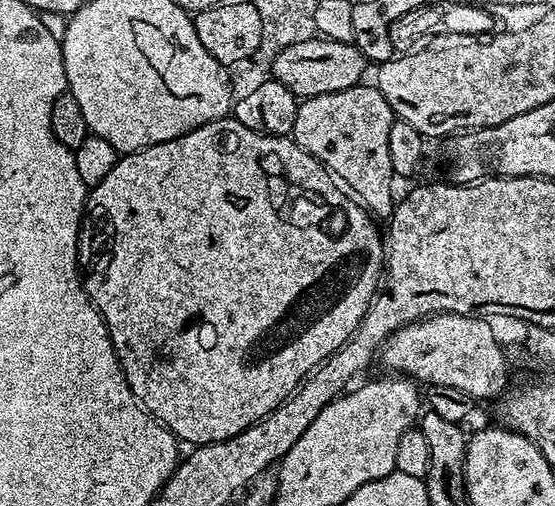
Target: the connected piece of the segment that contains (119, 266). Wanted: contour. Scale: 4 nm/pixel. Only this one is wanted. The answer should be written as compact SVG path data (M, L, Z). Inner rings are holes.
M229 115L220 117L217 121L206 123L178 139L170 139L166 143L158 143L157 145L148 145L137 153L123 154L110 171L110 175L106 175L106 179L102 179L102 183L91 186L84 202L84 217L80 220L78 268L82 274L84 290L88 292L88 298L92 300L92 304L95 305L96 310L102 315L102 319L106 323L108 337L112 340L116 358L126 375L126 383L132 394L136 396L138 404L155 421L165 425L181 442L189 441L189 446L192 447L209 445L210 443L218 443L222 439L230 439L234 435L246 431L246 427L250 427L261 421L266 415L270 415L270 411L277 409L290 394L300 388L300 384L312 370L317 369L330 355L334 355L334 351L338 351L338 347L342 347L342 343L346 343L350 339L350 335L354 335L354 331L362 323L362 315L366 315L366 307L372 301L376 290L380 288L384 272L385 238L382 236L381 226L379 229L375 224L379 225L372 214L341 188L336 178L325 169L324 165L318 163L318 159L314 159L314 155L302 151L302 147L298 147L291 136L271 137L265 133L250 131L250 127L242 127L242 123L238 123L235 116Z

